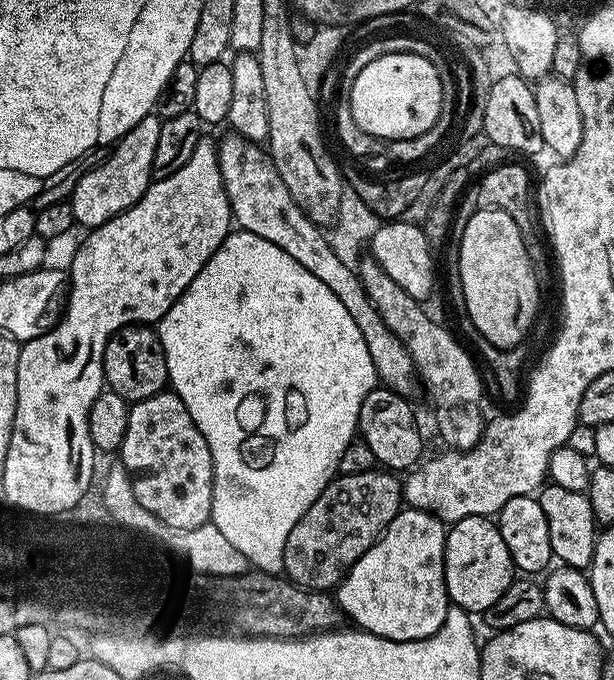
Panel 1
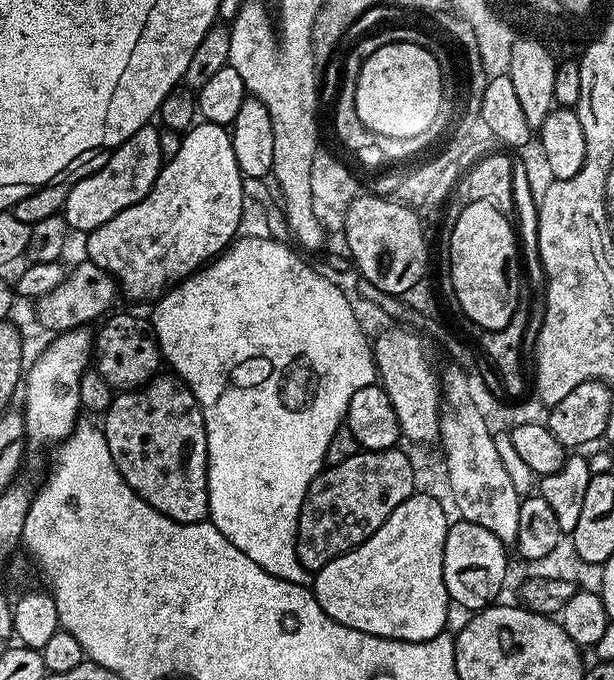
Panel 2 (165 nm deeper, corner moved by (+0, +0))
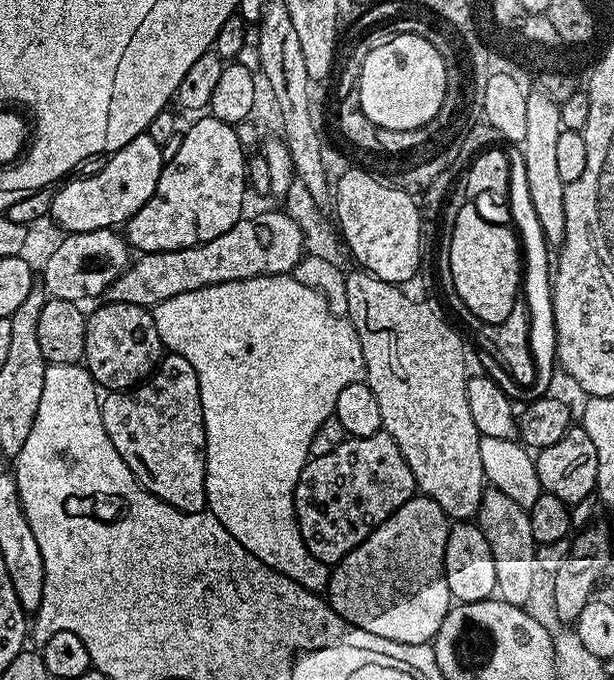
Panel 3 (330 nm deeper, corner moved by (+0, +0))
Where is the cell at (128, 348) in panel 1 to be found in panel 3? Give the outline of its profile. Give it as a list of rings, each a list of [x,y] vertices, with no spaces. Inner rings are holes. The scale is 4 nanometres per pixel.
[[[104,302],[101,308],[96,308],[87,313],[85,326],[85,350],[83,363],[88,373],[97,385],[104,390],[127,390],[135,388],[137,384],[152,375],[157,364],[162,359],[162,345],[158,338],[158,330],[154,326],[154,318],[148,308],[126,302]]]

